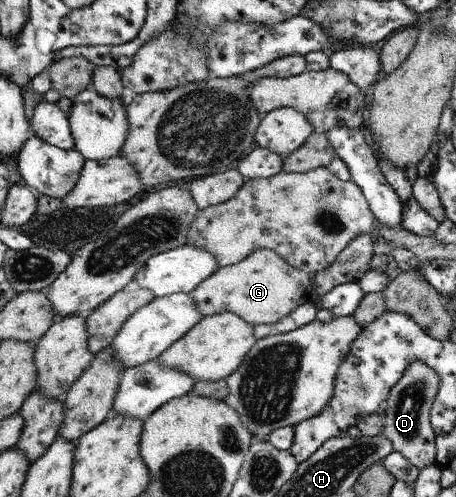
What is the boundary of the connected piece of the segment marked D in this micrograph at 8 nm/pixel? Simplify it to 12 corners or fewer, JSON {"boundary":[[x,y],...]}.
{"boundary":[[414,362],[391,390],[382,434],[419,471],[436,464],[439,376]]}

